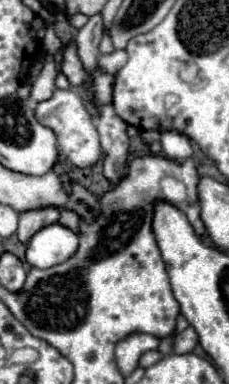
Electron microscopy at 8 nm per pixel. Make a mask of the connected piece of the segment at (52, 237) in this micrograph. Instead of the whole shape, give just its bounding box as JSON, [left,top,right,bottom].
[26,224,78,268]

